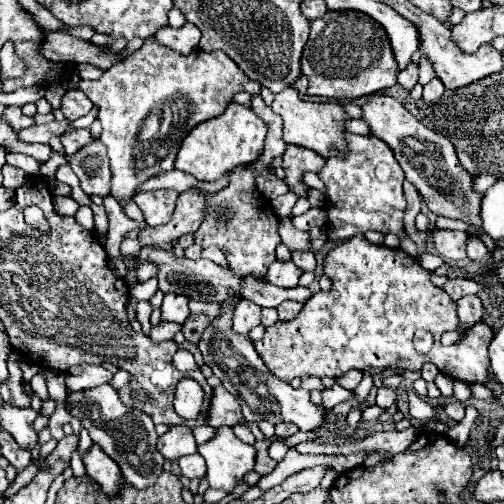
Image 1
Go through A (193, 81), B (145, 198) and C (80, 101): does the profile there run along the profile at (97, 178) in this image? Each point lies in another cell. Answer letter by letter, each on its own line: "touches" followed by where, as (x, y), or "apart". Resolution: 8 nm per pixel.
A: touches (109, 163)
B: apart
C: apart

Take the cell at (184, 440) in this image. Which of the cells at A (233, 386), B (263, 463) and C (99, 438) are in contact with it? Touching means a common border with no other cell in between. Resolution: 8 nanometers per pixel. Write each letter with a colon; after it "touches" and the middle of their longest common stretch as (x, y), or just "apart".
A: apart
B: apart
C: touches (158, 449)

